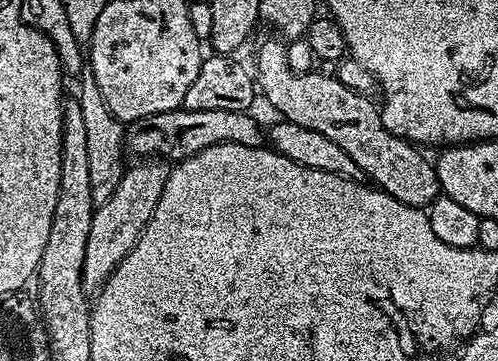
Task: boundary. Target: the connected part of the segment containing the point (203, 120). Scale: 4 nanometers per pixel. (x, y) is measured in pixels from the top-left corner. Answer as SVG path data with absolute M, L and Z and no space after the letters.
M178 109L152 115L146 119L136 119L128 124L125 143L137 157L160 157L166 161L180 161L188 155L202 151L216 143L238 143L239 145L262 146L267 135L252 119L249 111L231 109L199 109L187 111Z

